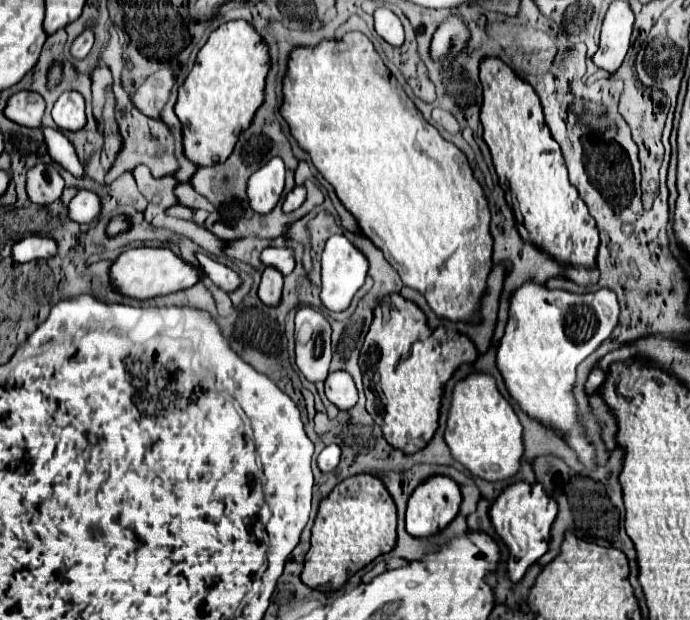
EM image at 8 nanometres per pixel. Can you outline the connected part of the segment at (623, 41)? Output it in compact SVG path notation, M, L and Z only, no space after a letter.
M623 1L611 3L603 29L601 29L599 49L593 55L593 63L599 69L603 69L607 73L615 73L619 69L619 65L623 63L625 53L629 49L633 21L635 21L635 15L627 3L623 3Z

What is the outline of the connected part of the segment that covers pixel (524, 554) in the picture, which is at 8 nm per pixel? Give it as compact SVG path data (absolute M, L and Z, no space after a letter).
M513 483L505 487L501 495L495 499L495 503L491 505L489 509L491 523L511 551L507 561L507 571L513 583L521 581L525 571L549 549L549 535L555 515L557 515L557 503L545 493L545 489L539 483L535 485Z

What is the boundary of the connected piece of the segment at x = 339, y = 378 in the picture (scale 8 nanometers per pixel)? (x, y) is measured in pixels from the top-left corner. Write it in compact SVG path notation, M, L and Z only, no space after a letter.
M335 371L327 377L325 395L339 411L349 411L357 403L355 383L353 383L351 375L345 373L345 371Z

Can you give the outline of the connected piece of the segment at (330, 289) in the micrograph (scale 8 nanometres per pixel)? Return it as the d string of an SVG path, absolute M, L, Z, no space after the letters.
M333 235L329 237L323 255L321 255L321 293L319 299L325 309L337 313L345 311L351 305L353 295L363 285L367 275L367 259L365 255L351 245L351 241L345 235Z

